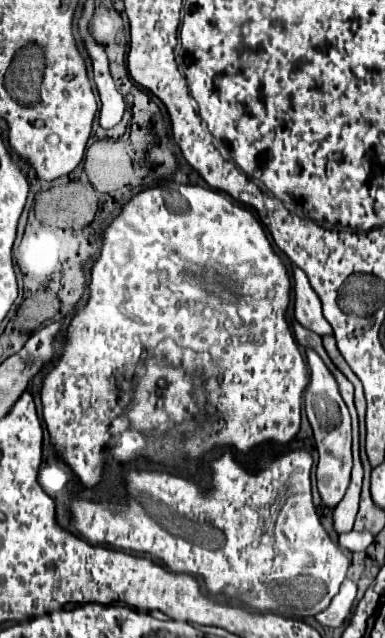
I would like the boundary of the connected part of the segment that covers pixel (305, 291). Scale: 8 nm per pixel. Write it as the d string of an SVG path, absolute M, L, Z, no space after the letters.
M291 264L293 270L293 292L295 292L295 318L309 330L313 330L319 336L331 334L331 326L321 314L321 300L311 288L307 276Z

